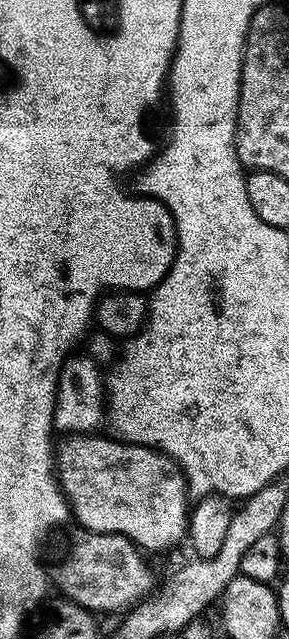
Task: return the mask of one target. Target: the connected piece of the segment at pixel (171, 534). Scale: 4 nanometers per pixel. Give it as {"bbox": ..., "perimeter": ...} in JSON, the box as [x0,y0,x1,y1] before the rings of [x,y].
{"bbox":[54,434,190,552],"perimeter":[[[73,434],[63,439],[64,443],[59,443],[56,450],[54,461],[56,463],[56,474],[59,480],[60,489],[65,494],[69,501],[69,507],[73,519],[78,520],[83,531],[91,534],[116,534],[126,535],[131,542],[135,543],[143,551],[162,552],[178,545],[182,540],[187,539],[189,533],[189,517],[190,517],[190,502],[188,497],[190,491],[185,480],[184,473],[180,471],[180,467],[167,454],[162,454],[158,450],[150,449],[149,446],[133,446],[131,442],[117,440],[112,438],[96,438],[100,436],[91,436],[89,434]]]}

